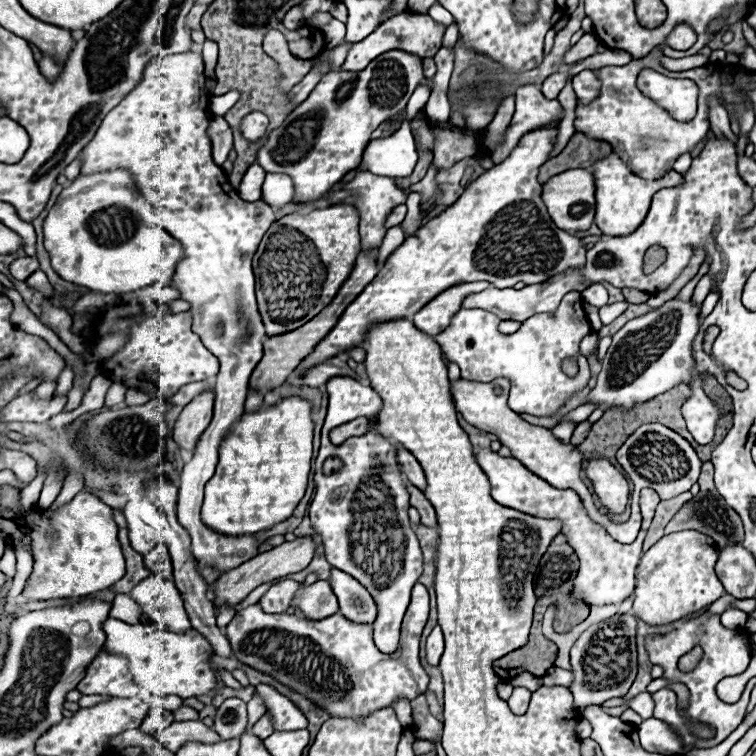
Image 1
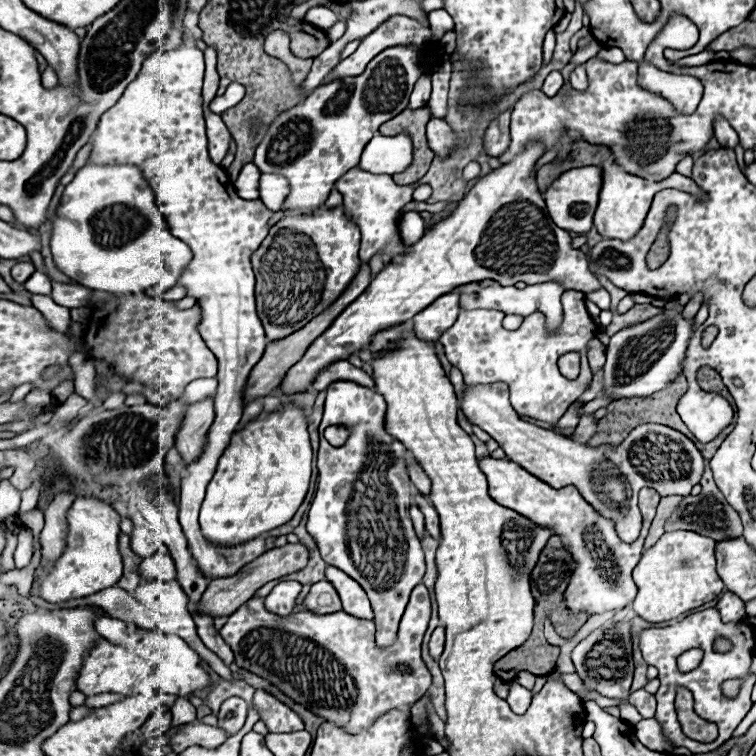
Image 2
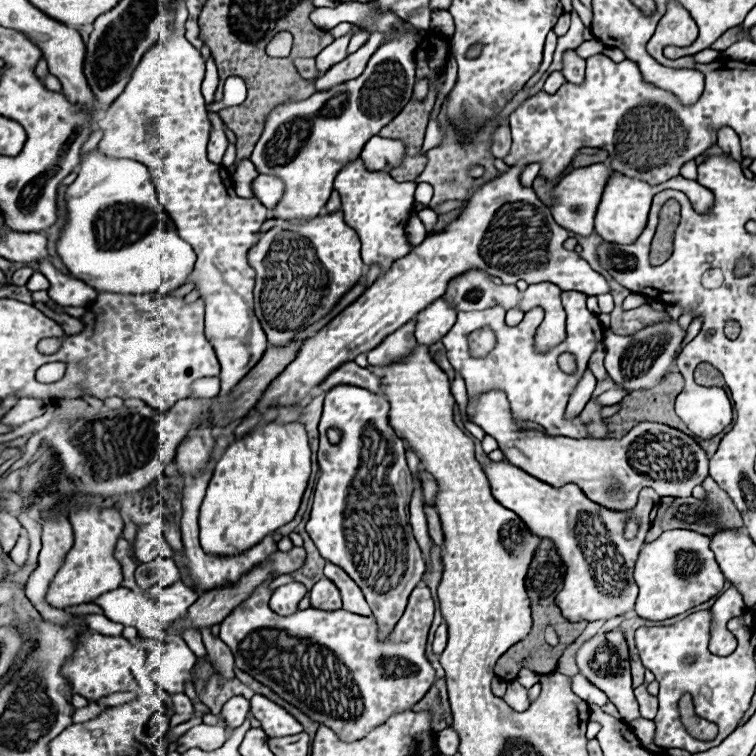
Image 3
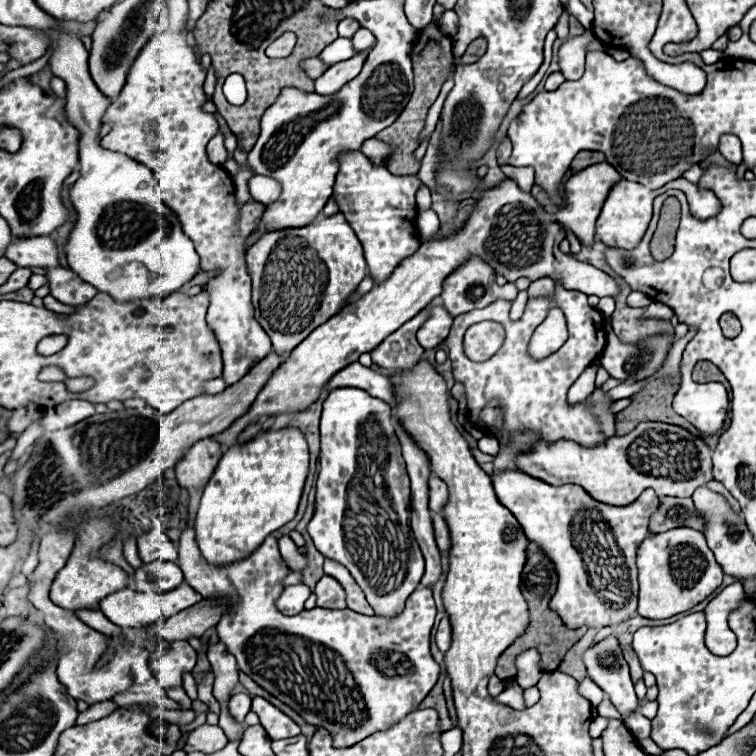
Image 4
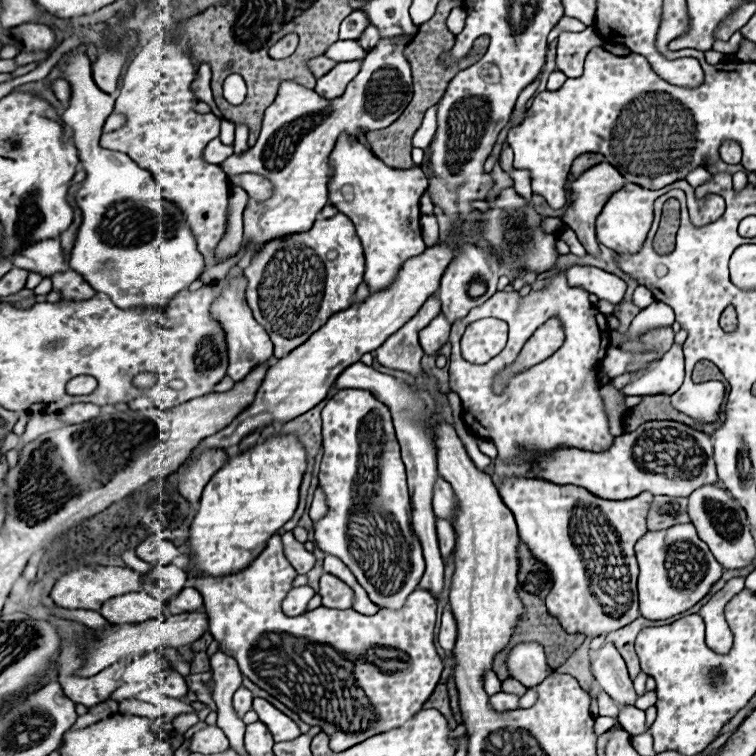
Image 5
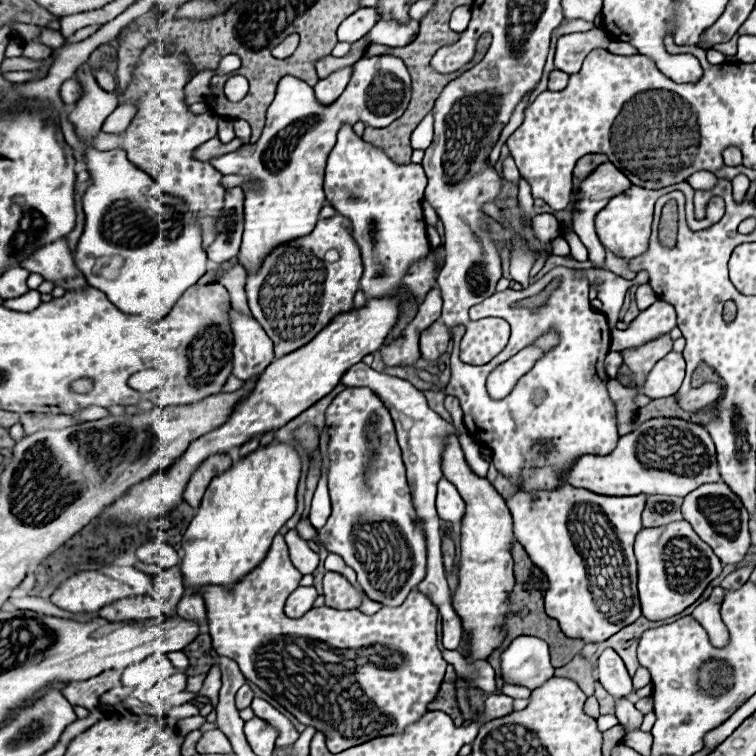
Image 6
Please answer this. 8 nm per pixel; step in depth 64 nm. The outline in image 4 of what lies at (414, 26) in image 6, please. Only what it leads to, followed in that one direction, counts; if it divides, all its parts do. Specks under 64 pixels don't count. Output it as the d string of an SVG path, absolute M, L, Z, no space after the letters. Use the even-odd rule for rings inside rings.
M366 28L358 30L354 34L354 38L352 38L352 44L354 44L356 50L370 50L370 46L374 46L374 42L376 42L374 34L370 30L366 30Z

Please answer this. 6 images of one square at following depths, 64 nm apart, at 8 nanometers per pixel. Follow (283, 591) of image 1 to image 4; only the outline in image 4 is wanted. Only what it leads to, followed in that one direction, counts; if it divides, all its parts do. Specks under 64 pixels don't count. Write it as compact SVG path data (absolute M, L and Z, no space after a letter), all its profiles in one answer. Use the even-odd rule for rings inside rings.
M296 584L296 586L286 586L280 600L276 602L278 610L284 612L286 616L294 616L300 614L304 610L304 602L310 598L312 590L304 584Z

